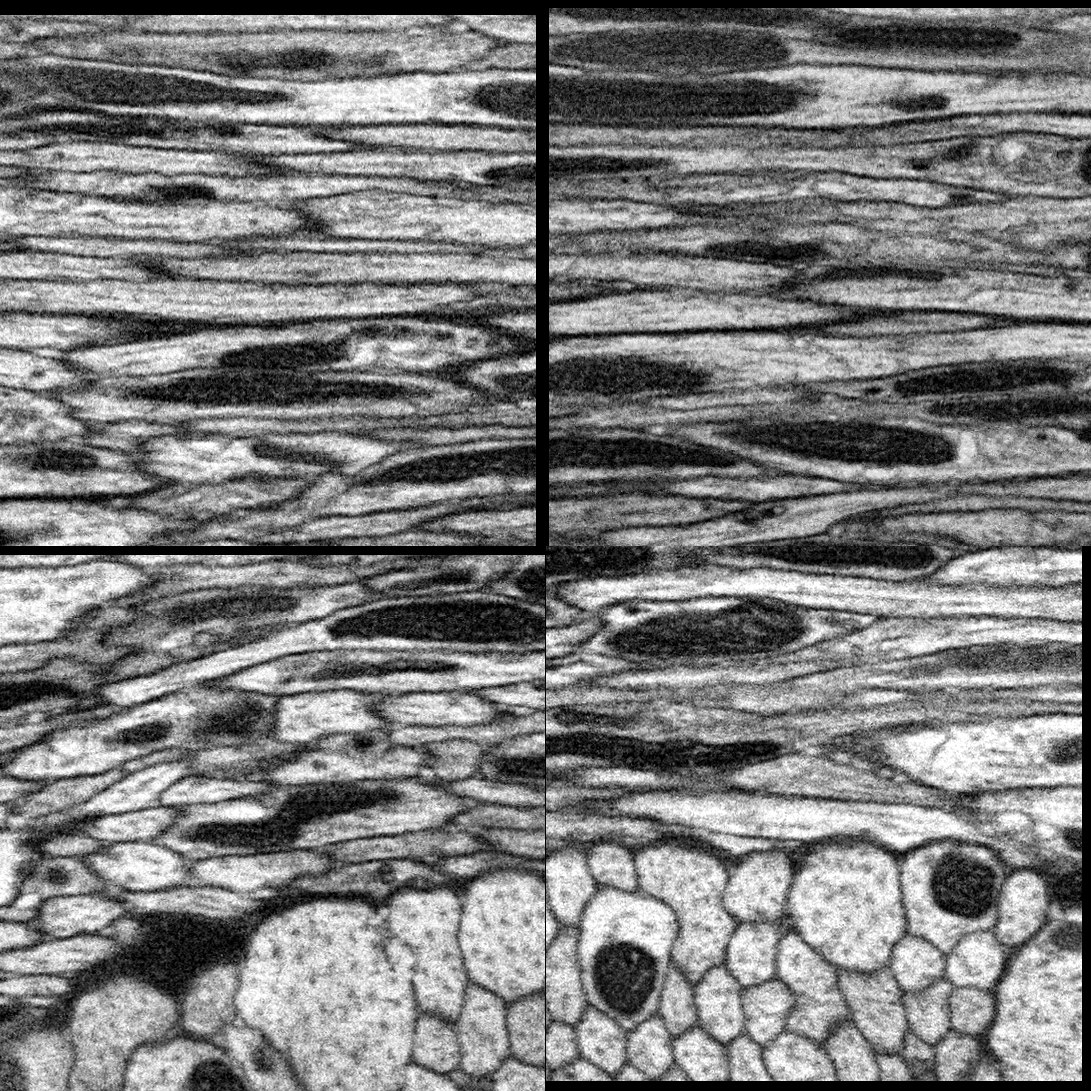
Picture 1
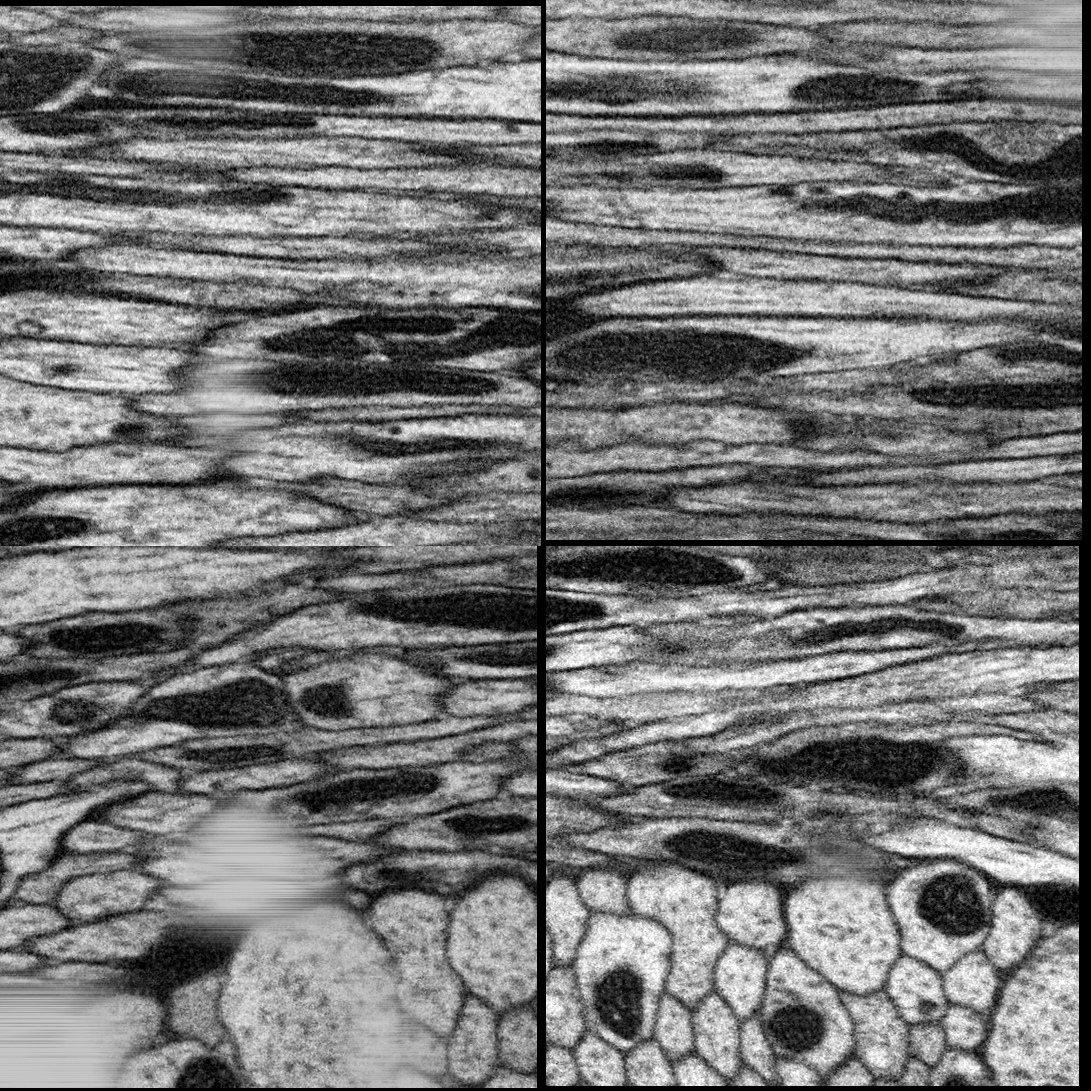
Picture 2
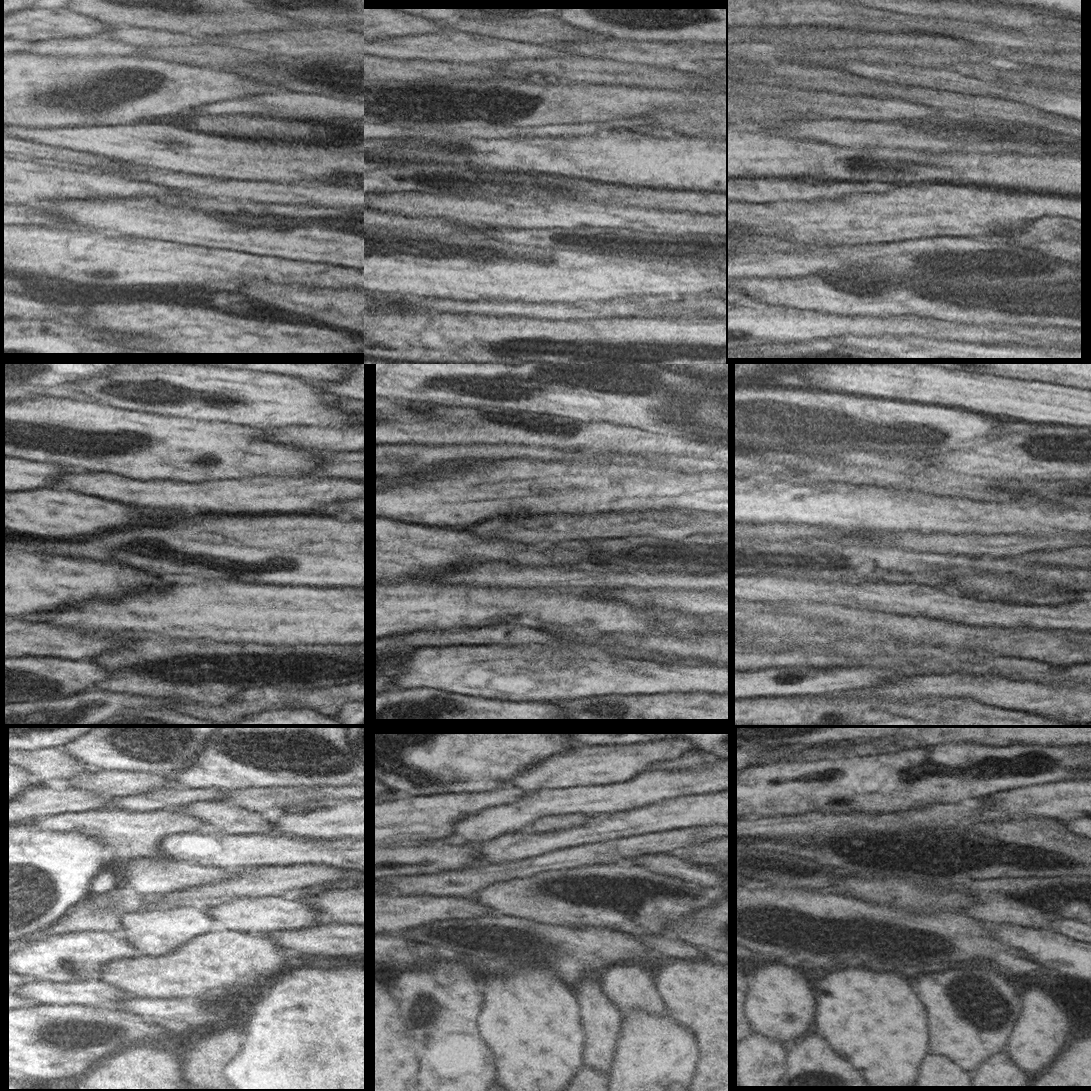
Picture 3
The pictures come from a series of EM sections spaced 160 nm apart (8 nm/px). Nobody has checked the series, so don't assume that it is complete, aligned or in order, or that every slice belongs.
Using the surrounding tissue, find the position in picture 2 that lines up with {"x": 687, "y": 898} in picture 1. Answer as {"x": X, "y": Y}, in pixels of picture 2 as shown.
{"x": 684, "y": 903}

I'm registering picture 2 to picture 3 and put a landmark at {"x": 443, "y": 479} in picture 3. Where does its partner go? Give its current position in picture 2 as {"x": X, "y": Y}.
{"x": 386, "y": 444}

